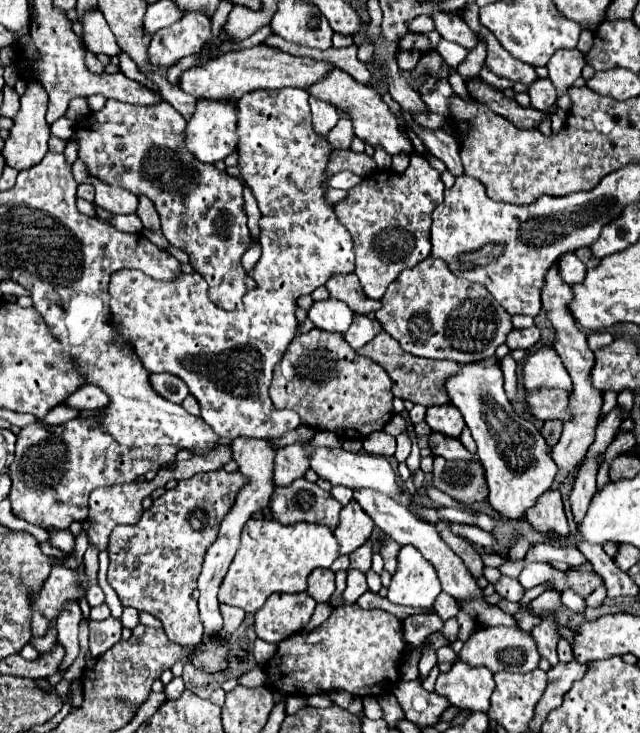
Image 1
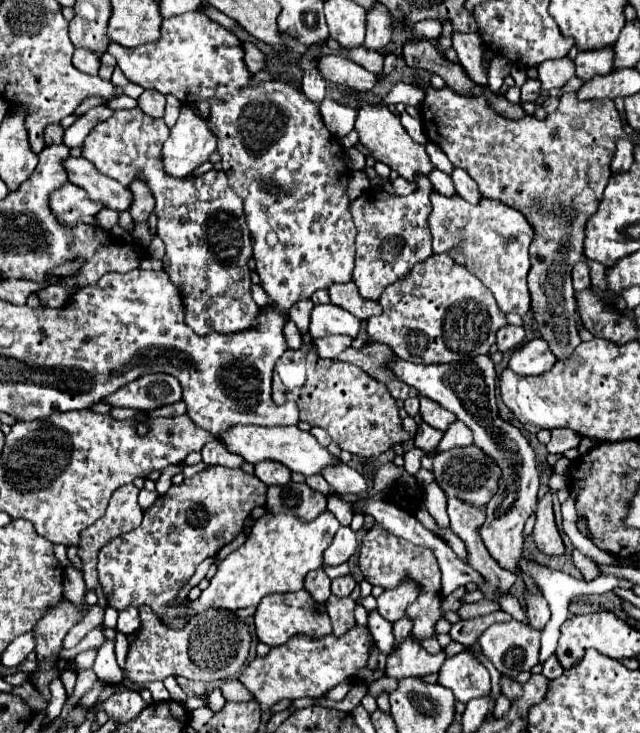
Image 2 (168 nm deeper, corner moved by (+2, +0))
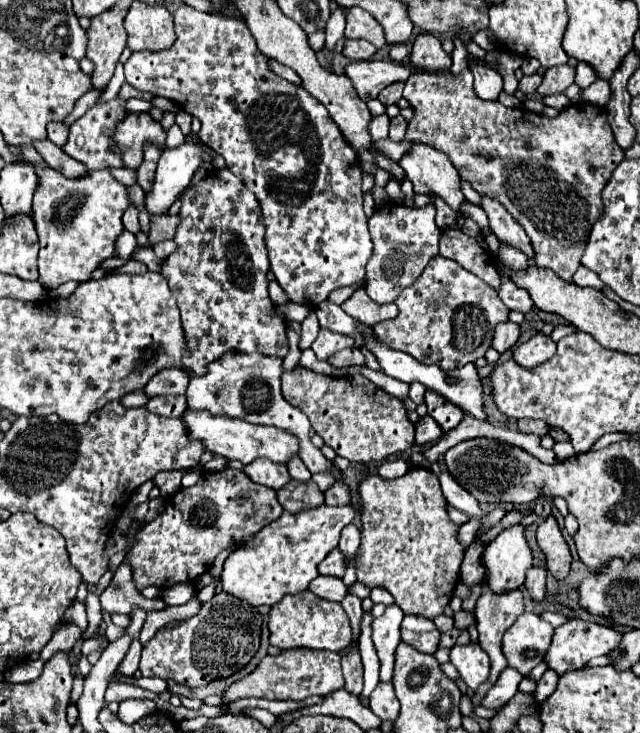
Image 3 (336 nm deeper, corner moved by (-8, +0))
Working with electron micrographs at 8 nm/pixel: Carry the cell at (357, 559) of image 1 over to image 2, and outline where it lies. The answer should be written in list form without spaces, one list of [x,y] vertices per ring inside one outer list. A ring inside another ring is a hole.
[[[348,572],[346,576],[332,580],[332,594],[336,594],[336,596],[348,596],[354,590],[354,586],[356,586],[354,574]]]

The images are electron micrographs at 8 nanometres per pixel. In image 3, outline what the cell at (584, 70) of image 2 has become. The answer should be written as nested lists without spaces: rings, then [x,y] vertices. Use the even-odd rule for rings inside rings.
[[[580,62],[580,64],[576,66],[574,84],[578,84],[580,88],[586,88],[586,86],[590,86],[594,80],[596,80],[596,74],[592,74],[592,68],[590,68],[590,66],[584,66],[584,64]]]

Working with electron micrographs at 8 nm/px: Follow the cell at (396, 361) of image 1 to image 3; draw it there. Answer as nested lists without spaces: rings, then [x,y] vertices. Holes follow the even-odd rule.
[[[346,348],[346,350],[340,350],[340,352],[332,354],[326,362],[330,362],[334,368],[348,368],[348,366],[364,364],[366,358],[358,348]]]

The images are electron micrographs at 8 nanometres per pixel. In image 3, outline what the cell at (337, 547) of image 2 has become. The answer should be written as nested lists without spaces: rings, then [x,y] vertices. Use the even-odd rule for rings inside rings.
[[[332,550],[318,566],[318,572],[322,576],[334,576],[334,578],[342,578],[346,568],[344,568],[344,562],[340,558],[340,550]]]

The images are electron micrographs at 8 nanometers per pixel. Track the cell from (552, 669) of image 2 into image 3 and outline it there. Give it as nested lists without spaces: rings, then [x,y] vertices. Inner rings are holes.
[[[546,670],[544,676],[538,680],[536,684],[536,690],[534,690],[534,698],[542,704],[550,694],[552,690],[556,688],[556,682],[558,682],[558,674],[554,670]]]

